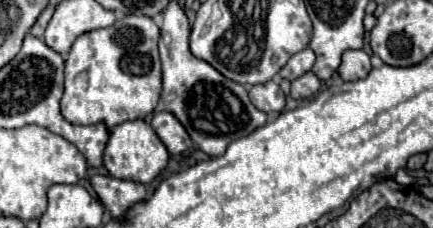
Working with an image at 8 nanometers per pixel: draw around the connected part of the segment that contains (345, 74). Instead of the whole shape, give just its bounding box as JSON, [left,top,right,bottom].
[339,51,371,81]

